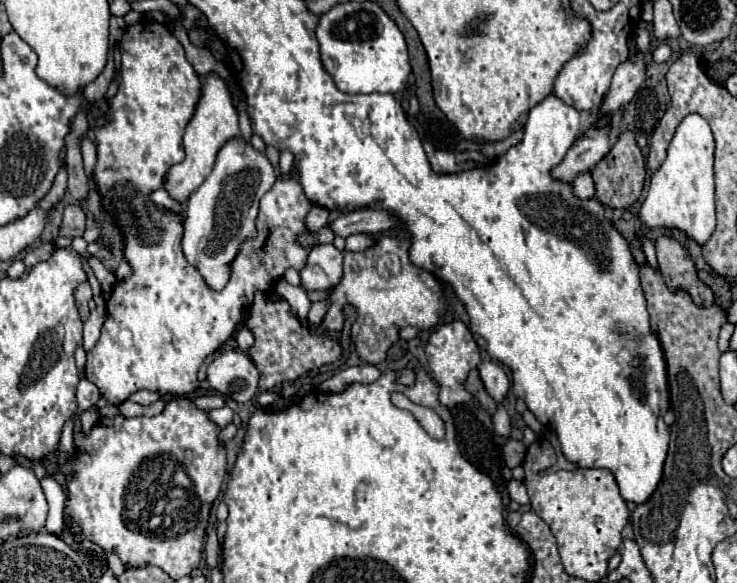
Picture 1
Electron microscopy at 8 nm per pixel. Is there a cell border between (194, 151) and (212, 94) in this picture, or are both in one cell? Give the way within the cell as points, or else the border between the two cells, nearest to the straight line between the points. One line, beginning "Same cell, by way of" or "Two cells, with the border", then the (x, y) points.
Same cell, by way of (196, 143), (199, 117)

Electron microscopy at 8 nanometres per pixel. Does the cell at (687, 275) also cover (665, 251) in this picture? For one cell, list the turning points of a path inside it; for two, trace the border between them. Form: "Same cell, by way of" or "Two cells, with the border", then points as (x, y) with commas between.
Same cell, by way of (692, 271)

